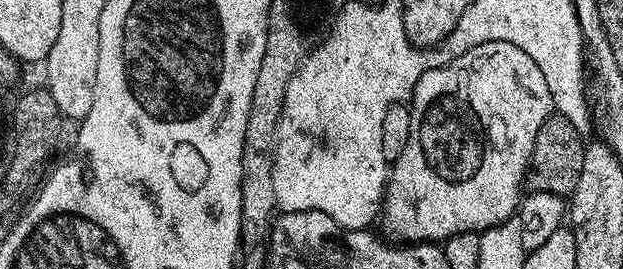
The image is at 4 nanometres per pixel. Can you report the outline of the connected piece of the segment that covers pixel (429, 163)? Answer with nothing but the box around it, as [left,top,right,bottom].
[381,42,553,244]

